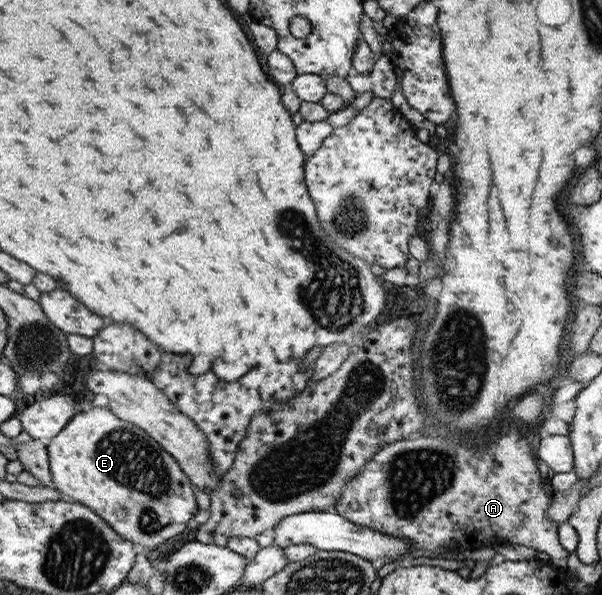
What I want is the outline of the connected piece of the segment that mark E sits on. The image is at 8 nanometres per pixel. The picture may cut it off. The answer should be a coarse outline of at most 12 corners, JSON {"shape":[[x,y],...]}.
{"shape":[[109,407],[46,443],[51,482],[139,549],[187,531],[187,474]]}

